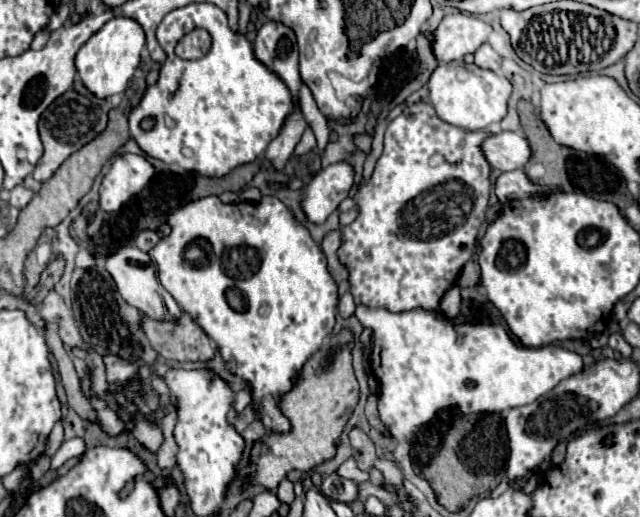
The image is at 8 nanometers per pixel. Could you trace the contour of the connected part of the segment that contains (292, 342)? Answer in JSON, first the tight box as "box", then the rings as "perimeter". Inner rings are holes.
{"box":[148,196,338,432],"perimeter":[[[206,196],[206,198],[186,202],[186,204],[178,206],[178,208],[174,208],[174,210],[170,210],[168,216],[166,216],[166,222],[170,224],[170,234],[164,236],[148,252],[152,262],[156,264],[156,276],[160,278],[162,286],[174,296],[178,306],[184,312],[188,312],[194,318],[194,322],[208,334],[208,338],[220,348],[222,358],[228,362],[228,368],[234,374],[240,374],[252,386],[252,396],[254,396],[256,406],[258,406],[258,418],[264,420],[264,426],[268,430],[272,430],[272,432],[288,432],[290,430],[288,420],[280,414],[280,408],[276,406],[278,396],[292,388],[292,382],[296,380],[296,374],[298,374],[300,366],[304,366],[304,362],[320,348],[324,338],[332,332],[334,320],[336,320],[336,304],[338,304],[336,282],[332,280],[332,276],[330,276],[330,272],[326,268],[326,258],[324,258],[322,250],[314,244],[314,240],[310,238],[308,230],[296,222],[292,212],[276,196],[262,196],[260,202],[236,202],[236,204],[224,204],[218,196]]]}

